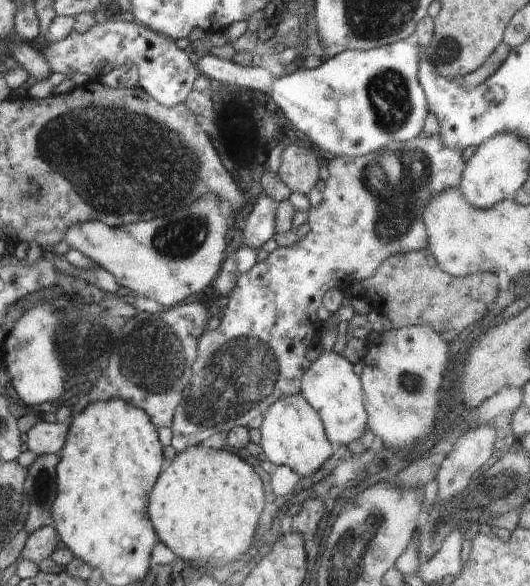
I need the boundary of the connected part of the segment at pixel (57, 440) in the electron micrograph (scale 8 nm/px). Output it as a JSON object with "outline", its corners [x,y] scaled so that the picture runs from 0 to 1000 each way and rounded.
{"outline":[[[132,715],[94,724],[74,718],[49,737],[53,768],[70,778],[111,773],[128,747]]]}

